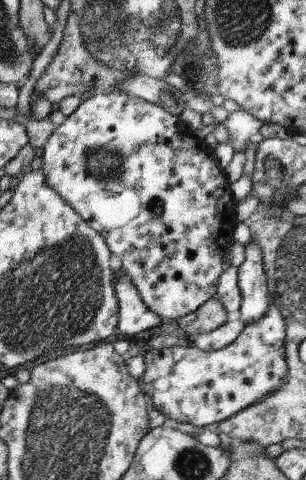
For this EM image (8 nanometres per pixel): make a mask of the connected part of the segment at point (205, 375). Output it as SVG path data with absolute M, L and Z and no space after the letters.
M274 302L263 319L246 326L232 344L220 350L201 351L190 345L184 349L175 346L146 352L146 372L140 387L149 396L150 405L162 412L168 422L191 423L197 427L219 425L262 401L278 390L288 375L286 323Z

